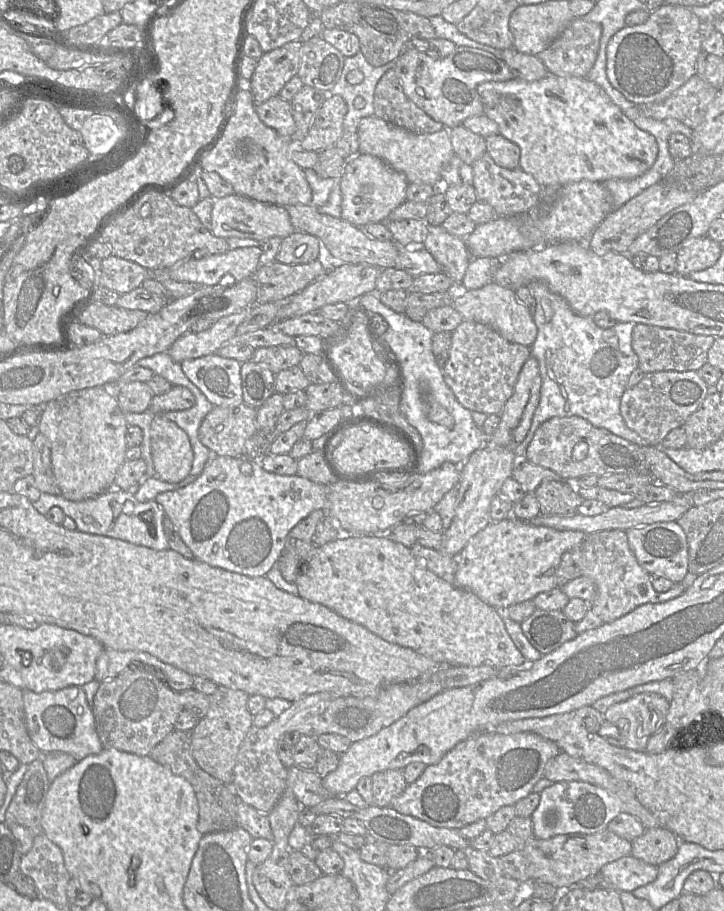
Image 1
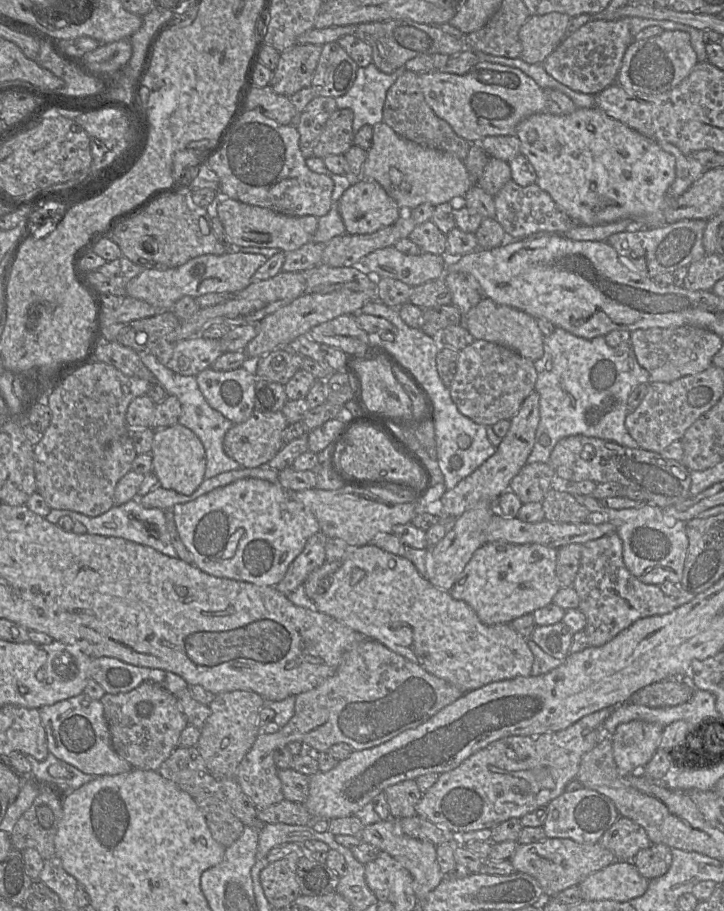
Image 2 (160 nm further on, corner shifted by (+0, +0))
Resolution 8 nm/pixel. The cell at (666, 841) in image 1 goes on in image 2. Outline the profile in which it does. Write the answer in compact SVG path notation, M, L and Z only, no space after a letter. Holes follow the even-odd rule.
M651 844L641 849L633 859L639 873L648 880L664 875L672 864L671 848L665 844Z

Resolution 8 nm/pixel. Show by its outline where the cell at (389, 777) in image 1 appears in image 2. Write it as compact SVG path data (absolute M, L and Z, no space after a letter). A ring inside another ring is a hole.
M406 780L387 787L385 794L390 810L390 819L416 816L416 805L422 798L415 780Z

